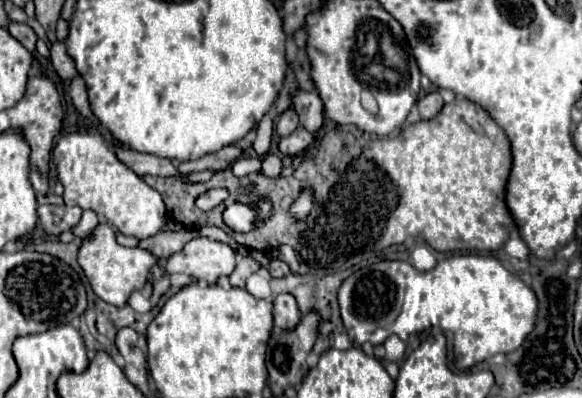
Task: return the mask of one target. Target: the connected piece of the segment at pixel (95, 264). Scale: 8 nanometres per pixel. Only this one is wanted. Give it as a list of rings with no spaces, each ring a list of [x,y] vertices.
[[[106,221],[98,223],[96,229],[92,231],[92,235],[82,239],[82,245],[78,249],[78,265],[82,267],[84,275],[88,277],[90,285],[92,285],[92,291],[102,301],[106,301],[110,305],[116,305],[116,307],[126,305],[130,293],[134,289],[140,289],[146,283],[146,279],[150,275],[150,269],[156,263],[158,263],[158,259],[152,253],[148,253],[148,251],[144,251],[140,247],[128,249],[128,247],[118,245],[116,233]]]

